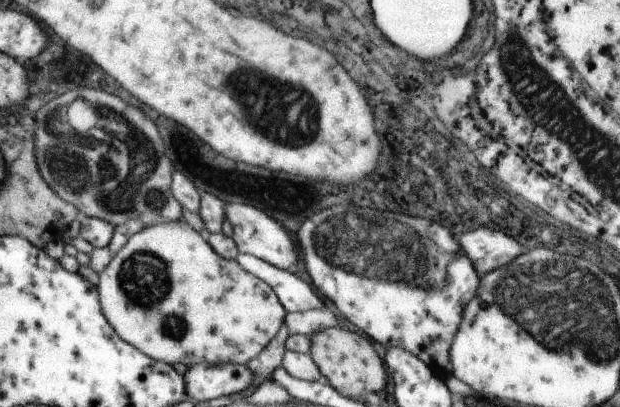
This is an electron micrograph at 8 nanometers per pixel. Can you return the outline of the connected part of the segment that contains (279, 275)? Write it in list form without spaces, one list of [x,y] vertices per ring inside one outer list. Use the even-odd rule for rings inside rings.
[[[239,253],[236,260],[241,268],[272,286],[287,313],[321,310],[326,307],[313,292],[311,285],[304,282],[298,274],[277,268],[250,254]]]

